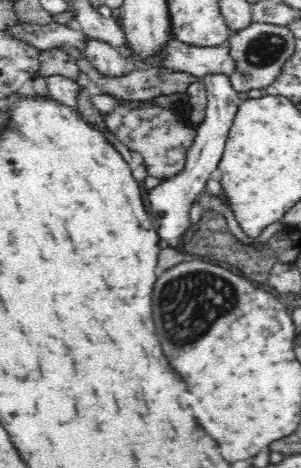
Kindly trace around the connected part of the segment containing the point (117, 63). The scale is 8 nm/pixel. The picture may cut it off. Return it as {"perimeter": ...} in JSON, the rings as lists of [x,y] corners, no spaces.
{"perimeter":[[[86,37],[85,57],[105,76],[135,75],[134,58],[121,58],[113,45]]]}

